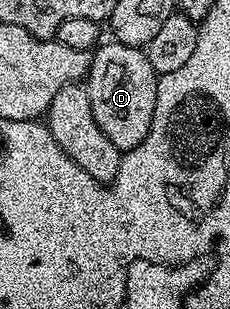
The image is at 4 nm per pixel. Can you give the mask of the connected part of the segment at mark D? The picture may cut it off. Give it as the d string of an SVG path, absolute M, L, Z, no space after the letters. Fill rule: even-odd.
M100 43L94 49L91 68L85 77L85 87L97 126L101 126L105 138L109 138L109 142L113 142L113 146L124 153L136 148L145 134L149 134L157 106L159 76L153 66L149 66L149 58L143 48L110 43Z

